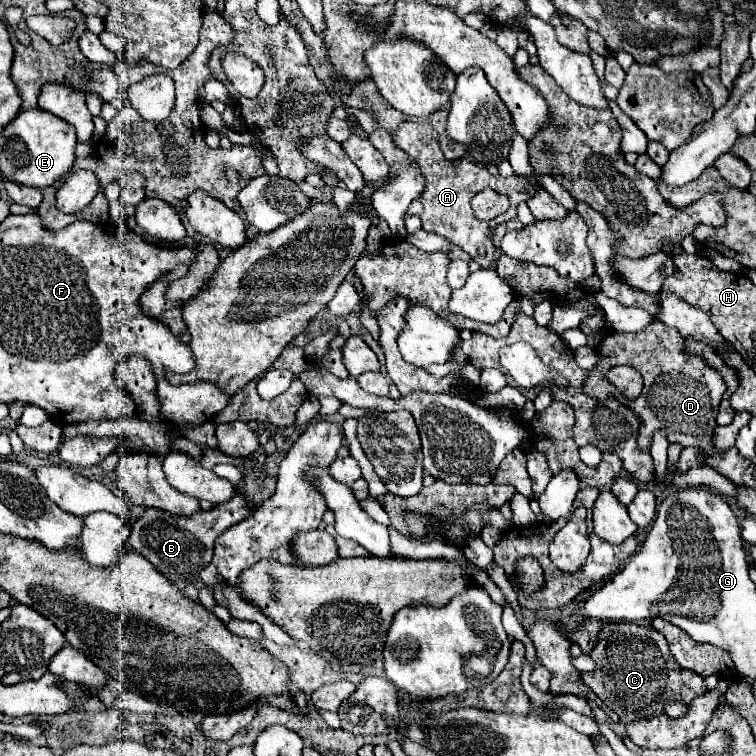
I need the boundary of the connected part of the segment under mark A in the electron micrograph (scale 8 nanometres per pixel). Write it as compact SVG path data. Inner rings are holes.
M404 121L400 123L400 127L394 133L394 145L398 149L402 149L404 153L408 153L418 165L420 171L426 179L426 189L420 197L420 203L424 205L424 213L422 213L422 227L426 231L434 231L446 239L452 239L454 245L462 247L466 253L470 253L474 259L478 259L478 247L488 247L488 257L484 257L484 263L490 263L494 247L488 245L488 237L486 231L496 227L502 221L514 219L516 217L516 207L522 201L528 201L536 189L536 185L526 183L520 177L494 177L490 175L484 167L478 167L474 163L470 163L468 159L460 159L460 161L448 161L440 147L438 147L438 139L436 139L436 131L432 125L428 123L414 123L414 121ZM482 189L494 189L498 193L504 193L504 189L510 189L510 193L504 193L510 199L510 209L502 215L498 215L492 221L480 221L476 219L470 201L472 197L482 191Z

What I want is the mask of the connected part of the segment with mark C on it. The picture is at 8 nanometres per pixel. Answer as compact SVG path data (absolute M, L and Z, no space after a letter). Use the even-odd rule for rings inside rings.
M602 623L598 641L590 653L596 669L580 673L582 681L602 699L622 723L666 715L666 707L674 701L690 703L694 697L706 695L704 677L682 669L668 651L666 639L652 627L642 623Z

